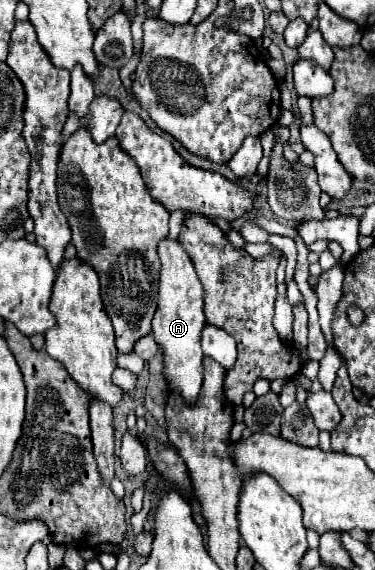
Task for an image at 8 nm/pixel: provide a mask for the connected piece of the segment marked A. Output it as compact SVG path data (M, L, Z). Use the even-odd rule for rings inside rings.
M166 238L158 244L158 254L162 262L160 270L160 290L158 290L158 308L152 318L152 336L164 352L164 378L170 390L178 390L184 402L192 404L202 386L202 348L200 334L206 326L202 312L202 284L196 276L194 264L184 248Z

